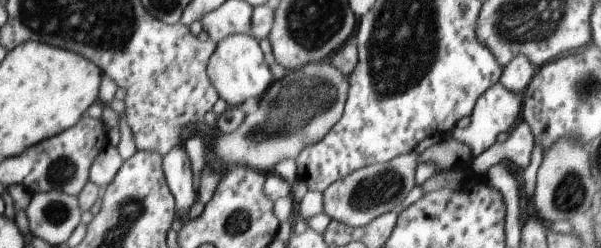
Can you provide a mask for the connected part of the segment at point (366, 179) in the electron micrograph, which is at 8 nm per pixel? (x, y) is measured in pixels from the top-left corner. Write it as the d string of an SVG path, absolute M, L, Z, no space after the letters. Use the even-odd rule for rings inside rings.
M408 152L397 155L389 162L363 166L354 170L344 178L330 183L322 191L322 213L331 220L357 228L366 225L375 217L386 212L396 212L400 209L402 199L414 187L414 172L418 165L418 155Z

